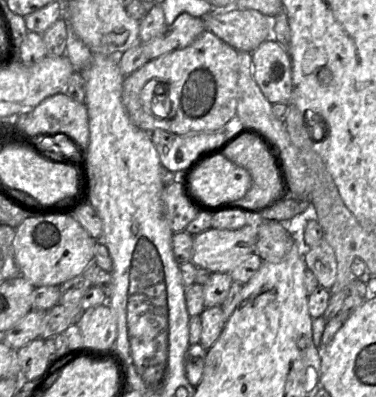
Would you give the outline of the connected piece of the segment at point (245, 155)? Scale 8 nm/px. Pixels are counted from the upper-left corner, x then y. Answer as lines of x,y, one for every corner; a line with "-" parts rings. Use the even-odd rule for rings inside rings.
241,136
225,150
224,156
246,169
252,178
251,188
235,202
246,206
259,206
279,193
280,181
273,160
255,136

